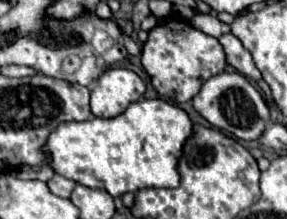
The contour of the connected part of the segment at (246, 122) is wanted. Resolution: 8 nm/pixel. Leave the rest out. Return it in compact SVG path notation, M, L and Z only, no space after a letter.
M222 72L218 76L212 76L210 80L204 82L200 92L192 98L194 110L198 110L212 126L240 138L240 140L256 140L264 132L268 120L270 120L270 110L262 98L262 94L254 88L254 84L238 74L238 72Z

